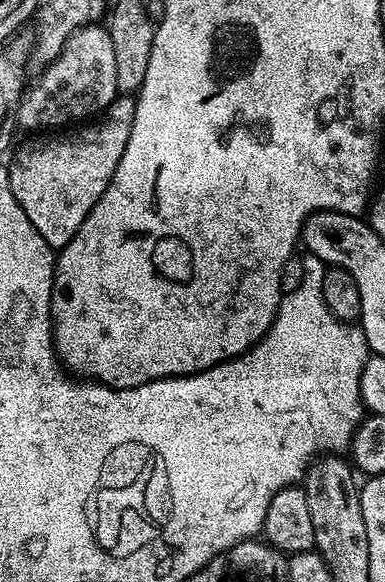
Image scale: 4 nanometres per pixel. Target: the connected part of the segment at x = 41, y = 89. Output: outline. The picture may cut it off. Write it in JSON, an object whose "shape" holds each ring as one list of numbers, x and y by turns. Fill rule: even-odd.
{"shape":[[93,24,78,28,78,32,66,40,62,52,58,52,55,60,39,73,33,82,31,79,16,109,16,125,21,131,52,132,48,130,55,126,64,126,67,122,80,124,103,115,108,105,118,96,114,43,110,41,107,25]]}

